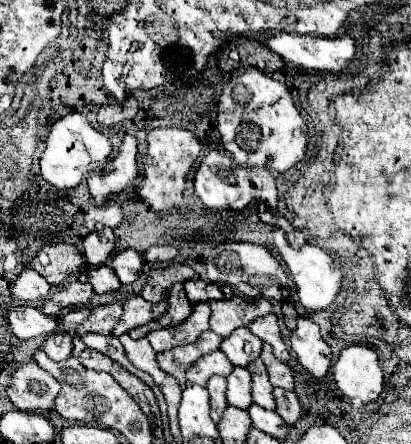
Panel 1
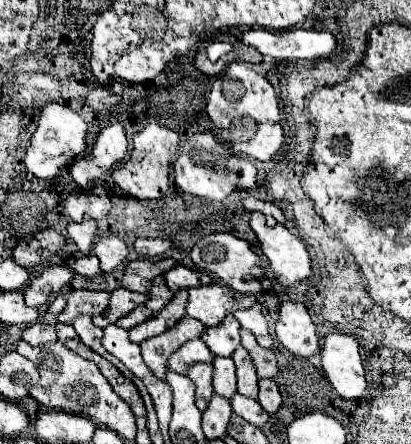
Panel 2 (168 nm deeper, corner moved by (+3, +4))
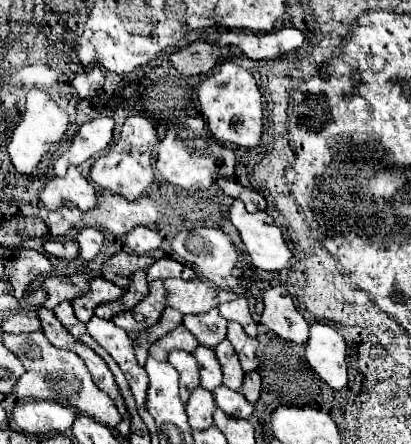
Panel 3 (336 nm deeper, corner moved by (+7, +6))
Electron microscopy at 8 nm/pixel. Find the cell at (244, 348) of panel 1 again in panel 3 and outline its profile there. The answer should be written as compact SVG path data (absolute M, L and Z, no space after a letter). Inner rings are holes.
M216 308L208 310L206 314L186 314L182 322L182 326L186 326L196 340L208 348L216 348L216 342L224 340L226 324L226 318L222 318Z

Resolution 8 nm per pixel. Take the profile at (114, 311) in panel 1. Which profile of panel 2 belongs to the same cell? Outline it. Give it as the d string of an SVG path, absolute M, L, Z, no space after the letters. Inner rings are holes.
M74 290L74 292L66 294L66 300L68 300L68 306L58 316L58 322L72 324L82 314L88 314L88 316L102 314L108 308L108 304L110 304L110 294L108 292Z

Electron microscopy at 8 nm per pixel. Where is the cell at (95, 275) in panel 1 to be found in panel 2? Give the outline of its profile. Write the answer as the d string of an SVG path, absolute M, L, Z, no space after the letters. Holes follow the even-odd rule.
M84 256L80 260L76 260L74 264L74 272L76 274L82 274L86 278L94 278L94 276L100 276L102 270L100 270L100 260L96 256Z

